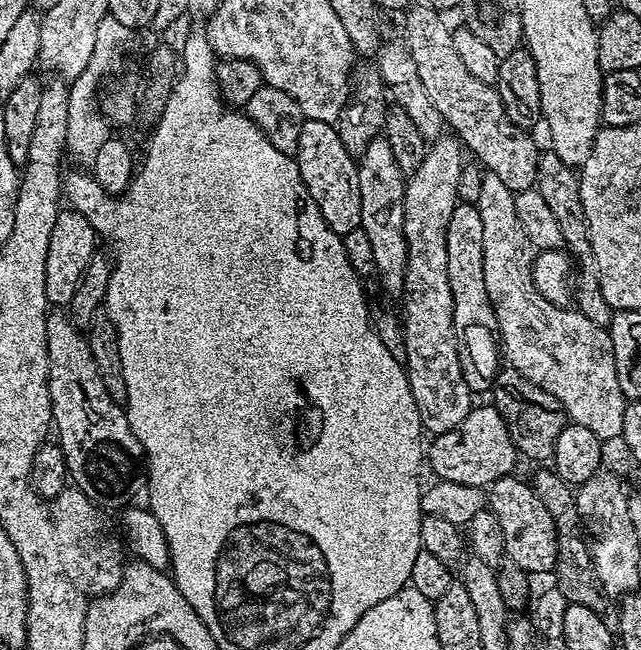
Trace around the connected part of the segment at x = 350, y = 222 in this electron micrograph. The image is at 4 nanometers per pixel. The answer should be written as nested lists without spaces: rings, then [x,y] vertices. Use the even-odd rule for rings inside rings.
[[[305,120],[294,159],[308,196],[314,198],[318,210],[322,210],[322,218],[326,218],[326,226],[330,226],[330,230],[334,230],[340,237],[359,228],[362,198],[358,190],[357,161],[346,150],[346,146],[342,146],[336,125]]]

